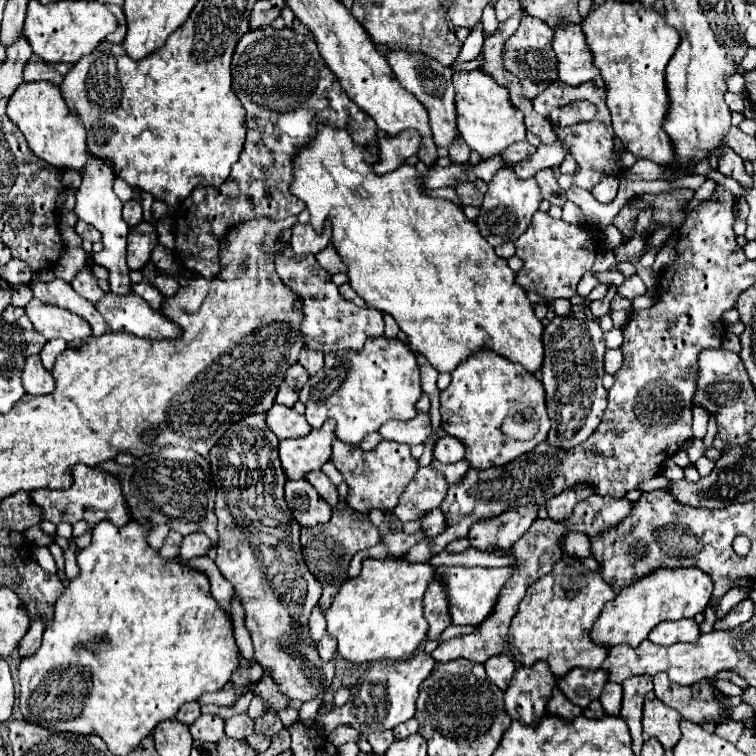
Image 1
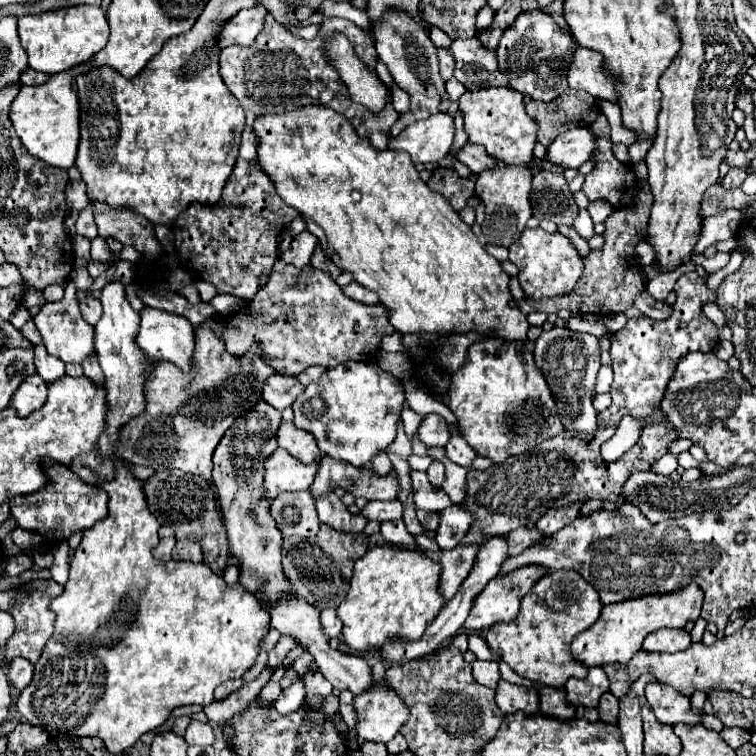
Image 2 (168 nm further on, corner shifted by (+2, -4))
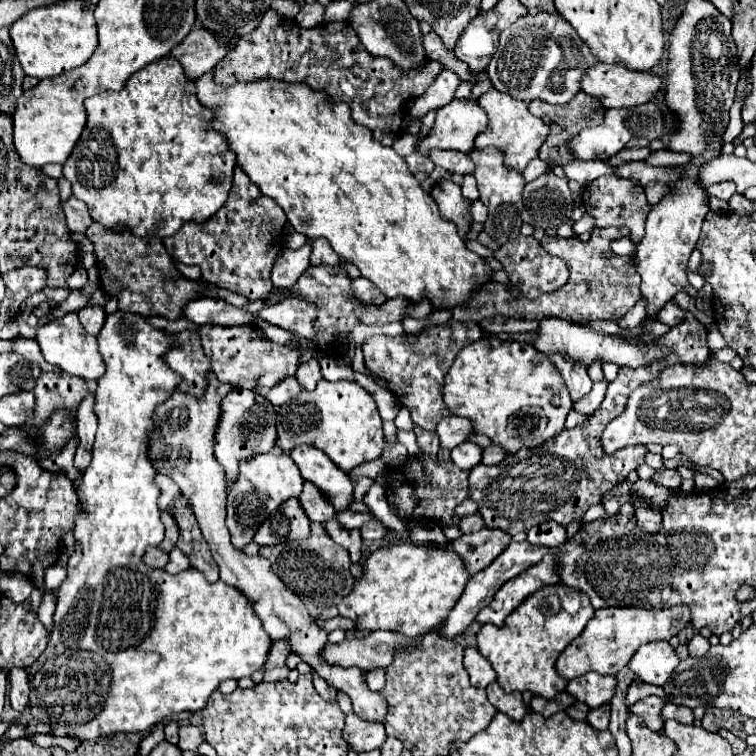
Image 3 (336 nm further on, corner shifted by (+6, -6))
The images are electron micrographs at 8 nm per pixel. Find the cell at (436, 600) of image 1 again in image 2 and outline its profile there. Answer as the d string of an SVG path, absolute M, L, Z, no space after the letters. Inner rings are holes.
M462 543L456 545L454 549L442 551L442 553L426 551L426 555L432 561L438 561L442 565L438 591L444 597L444 603L448 603L456 595L458 587L468 577L476 553L478 553L478 545L462 545Z

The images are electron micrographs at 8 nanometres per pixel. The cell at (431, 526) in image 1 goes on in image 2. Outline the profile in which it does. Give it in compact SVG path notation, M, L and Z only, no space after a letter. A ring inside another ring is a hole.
M450 505L444 511L440 511L440 525L436 529L434 539L442 549L454 549L466 533L468 525L470 515L466 515L466 511L460 511L460 507Z

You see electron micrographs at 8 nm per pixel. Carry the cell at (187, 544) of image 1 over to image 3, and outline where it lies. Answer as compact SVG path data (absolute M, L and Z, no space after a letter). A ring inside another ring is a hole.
M174 547L174 549L170 551L170 561L168 561L168 565L164 567L164 571L166 571L166 573L180 573L180 571L184 571L184 569L188 569L188 567L190 567L188 557L186 557L178 547Z

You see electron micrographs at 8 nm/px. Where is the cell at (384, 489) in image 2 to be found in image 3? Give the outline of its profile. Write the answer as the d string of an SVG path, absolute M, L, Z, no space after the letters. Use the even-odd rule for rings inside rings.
M304 483L304 489L302 489L298 501L310 521L318 521L324 525L324 521L334 519L334 509L330 509L330 505L326 505L322 501L322 493L318 493L318 489L314 489L314 485Z

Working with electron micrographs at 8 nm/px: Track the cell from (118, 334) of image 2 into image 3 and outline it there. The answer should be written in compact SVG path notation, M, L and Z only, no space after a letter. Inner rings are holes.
M114 313L106 317L106 323L102 327L102 333L98 335L98 343L100 343L100 353L104 357L106 363L106 373L104 377L98 381L98 389L96 389L96 397L94 397L94 413L98 417L98 431L96 431L96 441L92 445L92 463L86 469L86 473L82 475L82 481L76 485L76 493L78 493L78 507L80 511L76 513L76 527L74 527L74 537L76 537L76 551L68 561L68 577L66 581L60 585L58 589L58 605L56 605L56 613L54 613L54 629L50 633L48 639L48 647L44 649L44 653L38 657L38 661L28 667L30 673L30 713L34 719L52 725L54 733L52 735L70 735L76 737L80 741L90 741L94 737L100 735L112 735L112 733L140 733L140 731L148 731L150 727L154 727L156 723L160 723L162 719L182 713L182 711L202 711L210 693L214 689L218 689L218 685L226 679L242 679L242 677L250 677L256 669L260 669L266 663L272 639L270 635L264 631L258 615L252 609L252 603L246 595L242 595L238 589L234 589L232 585L226 585L224 581L216 581L216 583L208 583L206 577L202 573L198 573L198 569L186 569L180 575L168 575L164 569L150 569L146 565L142 565L142 553L148 545L158 545L160 537L164 535L164 525L160 521L160 509L156 505L158 497L160 497L160 487L154 483L156 477L156 469L148 459L148 449L150 449L150 429L152 429L152 417L158 405L162 405L164 401L170 399L170 393L174 393L182 381L182 377L172 371L168 367L168 363L162 359L170 349L174 349L176 339L170 337L168 331L164 329L156 329L148 323L146 317L142 315L134 315L134 313ZM122 643L134 643L132 647L122 649Z

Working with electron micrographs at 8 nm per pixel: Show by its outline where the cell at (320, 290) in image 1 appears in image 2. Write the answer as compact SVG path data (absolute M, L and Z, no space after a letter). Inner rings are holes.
M278 257L274 267L272 267L272 273L270 273L266 287L260 289L256 293L256 297L246 307L242 307L236 315L230 317L228 327L216 325L214 331L218 331L218 335L226 341L226 349L230 353L242 355L256 341L264 351L264 359L278 373L298 375L300 371L304 371L310 365L322 365L326 369L334 369L340 363L350 361L350 359L368 359L368 357L372 359L374 355L380 353L378 351L380 339L384 335L392 335L394 327L390 327L386 309L380 303L378 305L364 305L364 303L346 299L342 289L324 271L318 271L310 265L294 267L294 265L284 263Z

